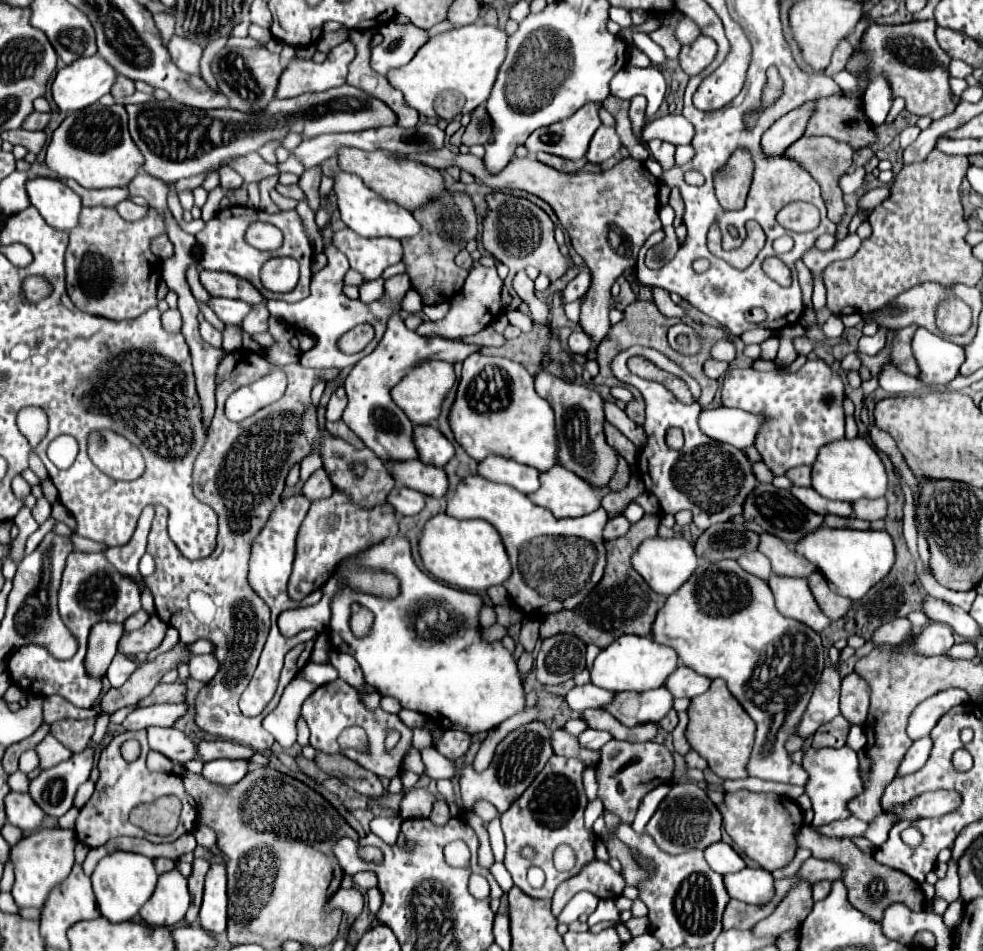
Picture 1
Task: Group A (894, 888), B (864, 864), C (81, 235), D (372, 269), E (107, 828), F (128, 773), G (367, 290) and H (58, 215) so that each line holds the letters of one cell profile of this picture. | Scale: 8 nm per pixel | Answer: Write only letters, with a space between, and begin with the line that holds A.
A B
C
D
E F
G
H

